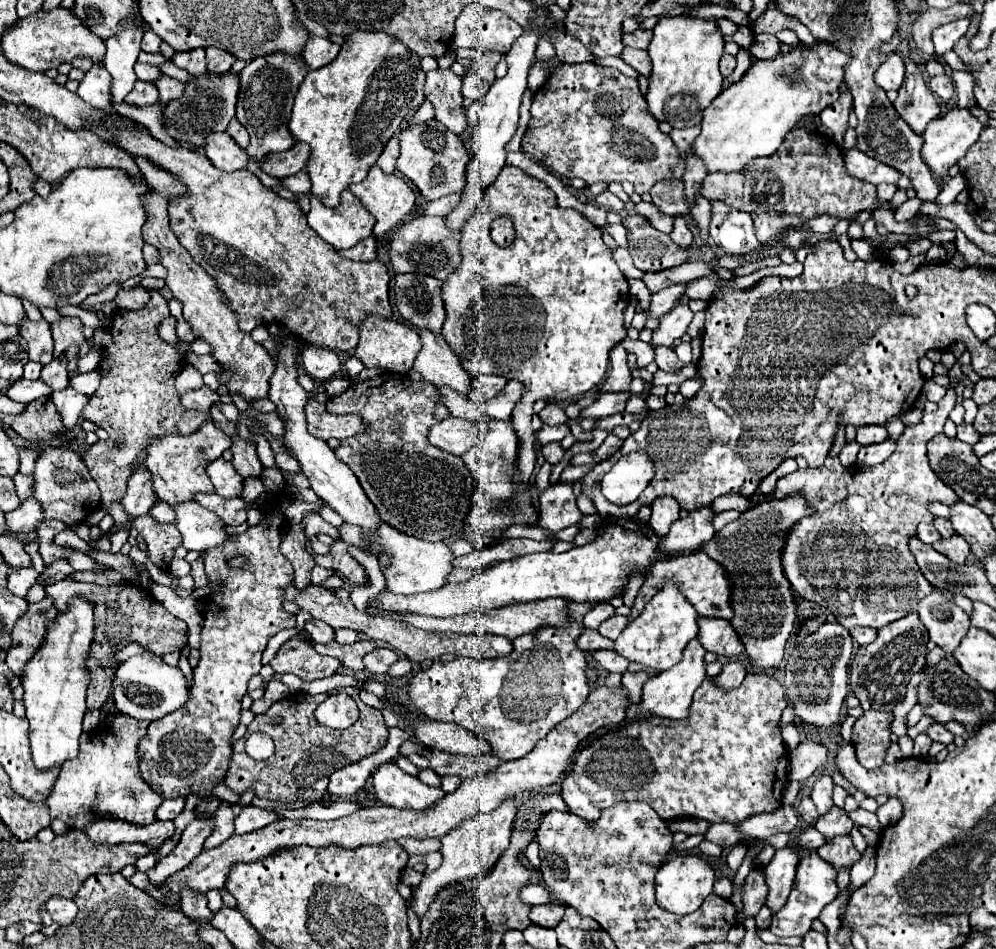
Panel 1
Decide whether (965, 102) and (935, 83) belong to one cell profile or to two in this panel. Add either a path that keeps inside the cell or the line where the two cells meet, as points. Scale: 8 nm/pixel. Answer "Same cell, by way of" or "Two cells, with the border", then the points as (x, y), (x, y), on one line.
Two cells, with the border (949, 72), (955, 86), (957, 87), (957, 95), (955, 100)

